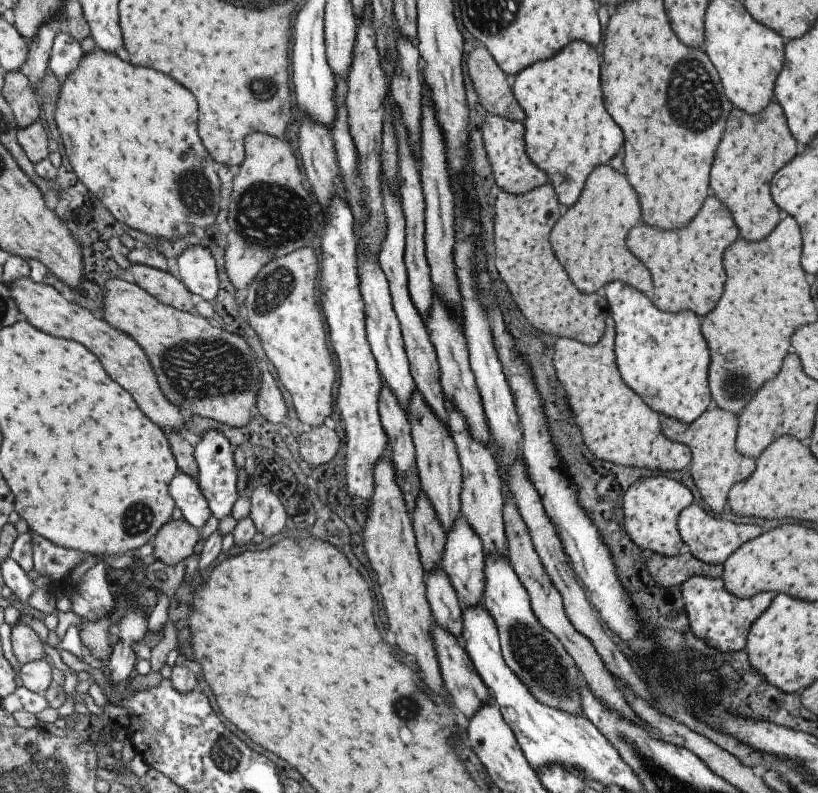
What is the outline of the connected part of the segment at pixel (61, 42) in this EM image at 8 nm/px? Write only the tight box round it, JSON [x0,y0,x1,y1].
[47,29,81,84]

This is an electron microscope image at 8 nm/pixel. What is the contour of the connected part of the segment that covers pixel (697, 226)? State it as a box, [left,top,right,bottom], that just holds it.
[625,196,737,316]

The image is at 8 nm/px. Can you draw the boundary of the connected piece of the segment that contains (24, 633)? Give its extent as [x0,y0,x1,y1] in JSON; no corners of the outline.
[10,624,46,665]

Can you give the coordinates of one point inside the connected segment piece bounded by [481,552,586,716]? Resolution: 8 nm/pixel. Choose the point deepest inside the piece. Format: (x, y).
(533, 654)

